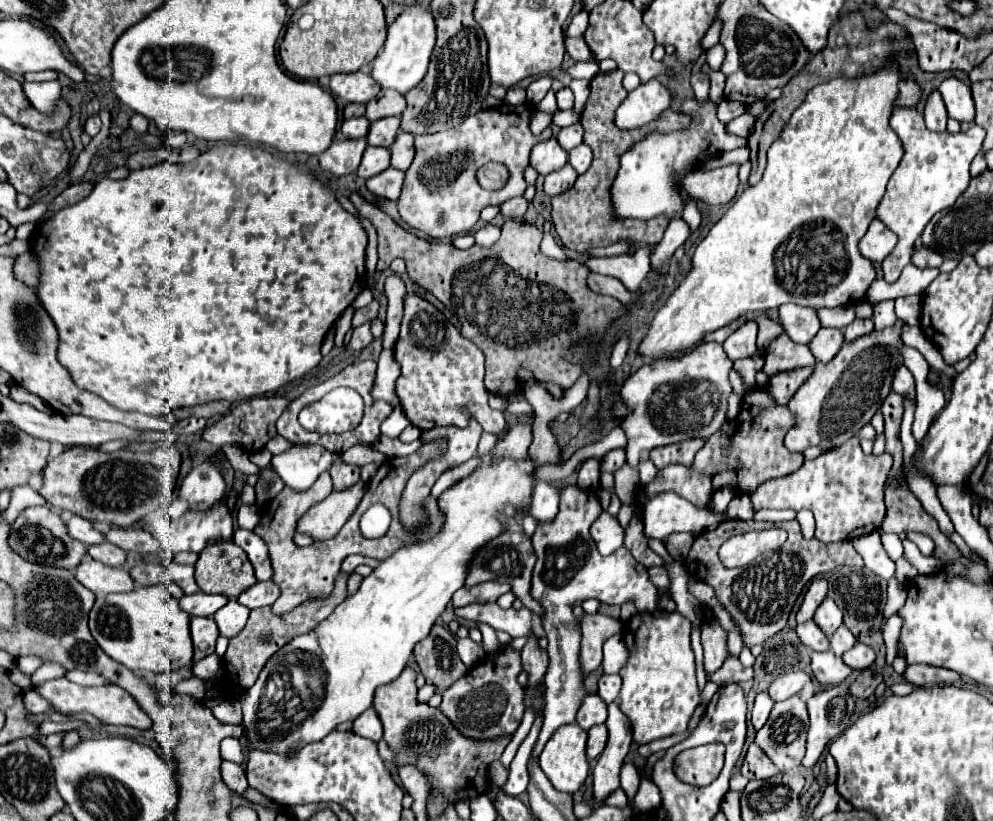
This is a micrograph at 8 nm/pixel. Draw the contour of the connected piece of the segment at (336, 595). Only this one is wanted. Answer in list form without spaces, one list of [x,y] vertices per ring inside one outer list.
[[[339,573],[339,577],[337,577],[337,583],[335,583],[335,589],[333,589],[333,593],[327,597],[327,599],[323,599],[323,601],[307,601],[307,603],[303,603],[303,605],[299,605],[297,609],[293,609],[293,611],[289,611],[289,613],[285,613],[285,615],[273,615],[271,613],[271,607],[261,607],[261,609],[253,609],[251,611],[251,615],[249,615],[249,621],[247,621],[247,625],[245,625],[245,629],[237,635],[237,637],[233,637],[231,641],[229,641],[229,649],[227,649],[227,653],[225,653],[225,671],[229,673],[227,675],[227,679],[231,681],[231,683],[237,683],[239,687],[243,687],[243,689],[249,689],[253,683],[255,683],[255,679],[257,679],[257,675],[261,673],[261,669],[263,669],[263,665],[265,665],[265,661],[277,651],[277,649],[281,649],[285,643],[289,643],[293,637],[297,637],[297,635],[303,635],[303,633],[309,633],[311,629],[315,629],[325,617],[329,617],[331,615],[331,611],[347,597],[347,577],[349,575],[345,575],[345,573]]]

